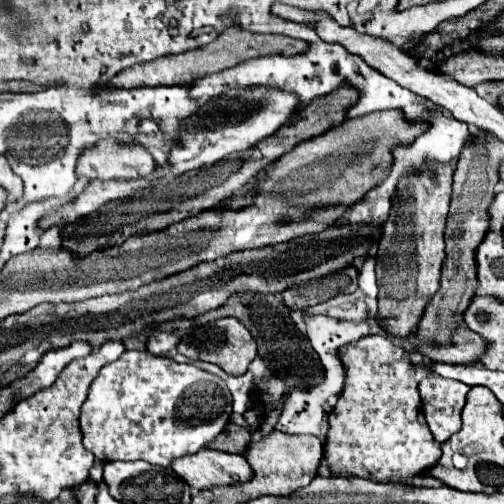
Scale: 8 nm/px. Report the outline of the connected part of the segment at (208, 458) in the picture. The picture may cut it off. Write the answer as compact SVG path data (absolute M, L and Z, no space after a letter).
M199 449L199 453L179 457L171 469L195 489L213 489L221 485L237 485L253 477L243 455L231 455L215 449Z

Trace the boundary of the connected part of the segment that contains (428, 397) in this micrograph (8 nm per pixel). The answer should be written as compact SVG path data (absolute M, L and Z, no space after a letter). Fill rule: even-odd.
M433 373L419 383L421 413L439 445L461 429L461 409L469 389L461 381L443 379Z

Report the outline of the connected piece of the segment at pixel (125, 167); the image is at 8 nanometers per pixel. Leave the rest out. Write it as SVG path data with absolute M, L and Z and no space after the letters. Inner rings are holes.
M117 139L97 141L77 159L77 175L87 179L137 179L153 171L155 161L143 145Z

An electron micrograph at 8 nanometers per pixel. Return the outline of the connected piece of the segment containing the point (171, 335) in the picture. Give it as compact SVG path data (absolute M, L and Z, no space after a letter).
M153 329L145 347L149 353L153 355L165 355L169 353L171 349L175 349L179 345L181 337L177 331L159 331L159 329Z

